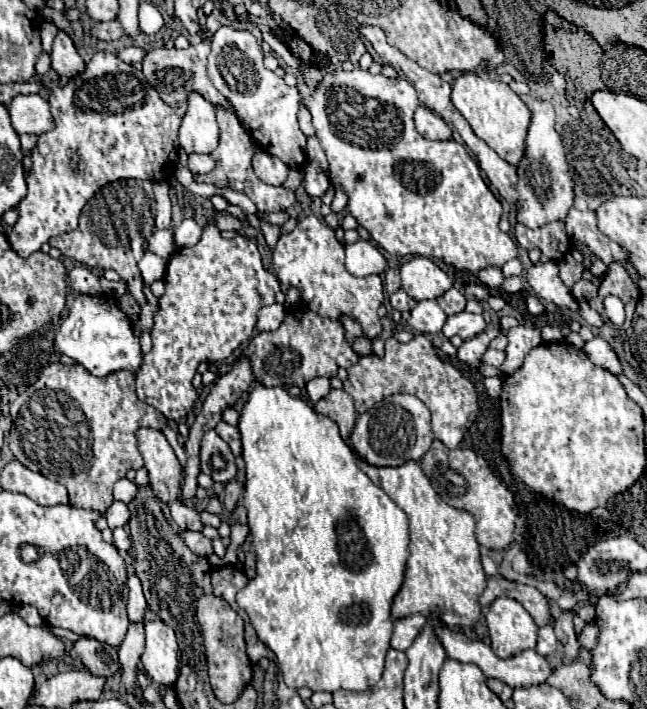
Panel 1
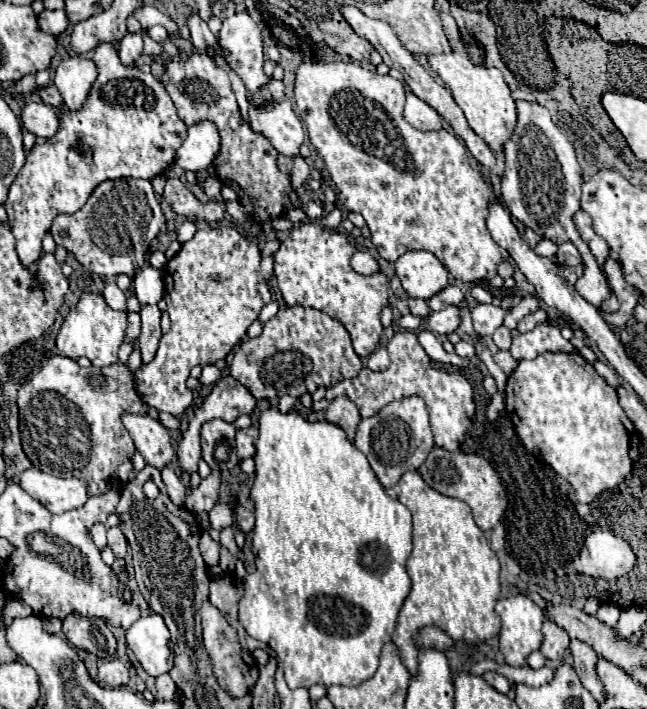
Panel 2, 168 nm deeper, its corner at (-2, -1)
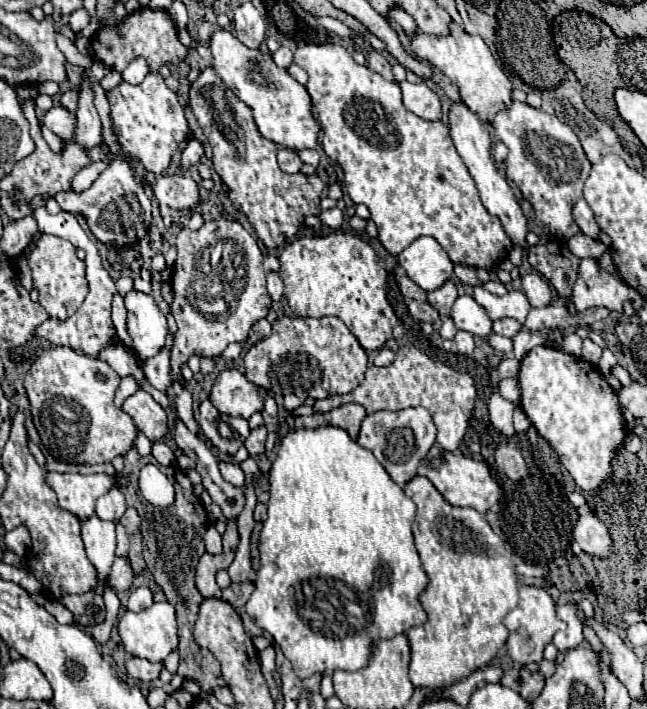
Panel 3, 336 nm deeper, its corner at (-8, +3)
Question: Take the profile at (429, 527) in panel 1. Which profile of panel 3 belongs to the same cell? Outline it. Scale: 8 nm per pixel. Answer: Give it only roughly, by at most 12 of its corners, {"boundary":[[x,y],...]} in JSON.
{"boundary":[[404,491],[430,577],[410,681],[450,687],[510,631],[516,565],[476,509]]}

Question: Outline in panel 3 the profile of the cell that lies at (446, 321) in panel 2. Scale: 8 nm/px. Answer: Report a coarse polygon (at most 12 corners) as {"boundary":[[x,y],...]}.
{"boundary":[[470,295],[456,299],[452,319],[458,329],[488,341],[492,319]]}

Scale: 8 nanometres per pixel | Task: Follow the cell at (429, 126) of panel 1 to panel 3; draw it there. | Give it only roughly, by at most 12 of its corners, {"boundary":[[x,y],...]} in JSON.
{"boundary":[[402,81],[404,107],[426,121],[442,117],[440,99],[426,83]]}

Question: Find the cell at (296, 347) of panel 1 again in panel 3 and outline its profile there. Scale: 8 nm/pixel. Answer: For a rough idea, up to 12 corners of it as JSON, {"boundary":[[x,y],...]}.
{"boundary":[[282,317],[244,375],[274,397],[326,399],[364,381],[338,317]]}

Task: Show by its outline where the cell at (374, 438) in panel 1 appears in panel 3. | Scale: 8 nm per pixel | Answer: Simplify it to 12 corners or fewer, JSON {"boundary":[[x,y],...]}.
{"boundary":[[424,407],[366,415],[358,443],[400,487],[436,427]]}

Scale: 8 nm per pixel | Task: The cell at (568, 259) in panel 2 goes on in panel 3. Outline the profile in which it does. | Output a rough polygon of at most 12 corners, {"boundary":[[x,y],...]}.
{"boundary":[[578,233],[568,239],[578,259],[600,259],[608,247],[598,239]]}

